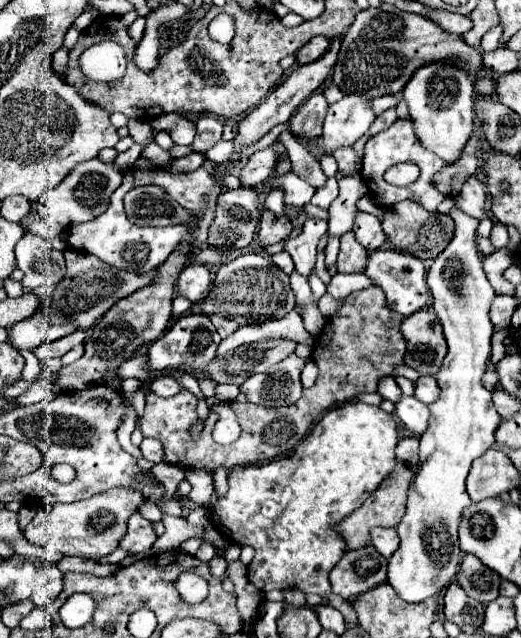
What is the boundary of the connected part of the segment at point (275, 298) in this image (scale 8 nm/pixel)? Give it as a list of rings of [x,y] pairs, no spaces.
[[[244,253],[216,271],[214,287],[202,301],[202,313],[234,319],[238,325],[264,323],[268,319],[282,319],[296,305],[288,275],[272,265],[268,257],[258,253]]]

